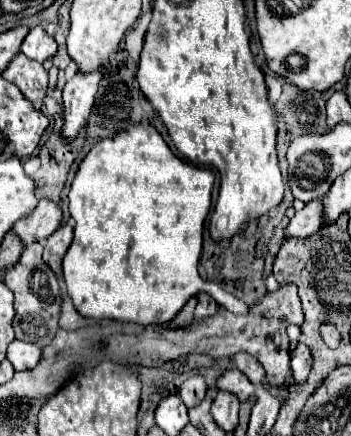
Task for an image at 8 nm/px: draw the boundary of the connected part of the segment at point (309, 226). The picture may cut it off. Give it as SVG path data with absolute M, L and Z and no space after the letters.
M322 198L308 202L302 210L296 212L286 228L286 238L306 238L318 232L318 228L322 228Z

